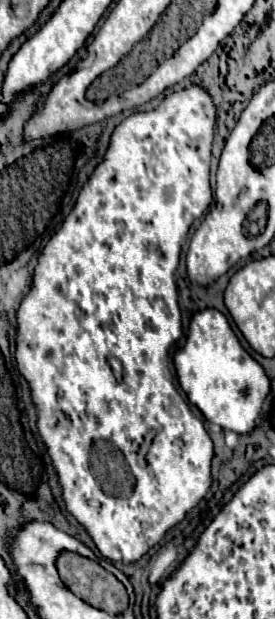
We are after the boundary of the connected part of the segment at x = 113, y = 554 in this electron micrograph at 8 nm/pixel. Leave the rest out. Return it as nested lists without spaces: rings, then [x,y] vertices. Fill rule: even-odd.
[[[190,84],[188,88],[180,92],[168,94],[160,106],[148,112],[134,112],[128,118],[124,118],[112,132],[110,136],[110,146],[106,148],[104,160],[94,168],[92,176],[86,180],[84,188],[80,190],[76,198],[76,206],[70,210],[70,214],[64,218],[60,230],[48,240],[46,248],[38,256],[38,264],[34,268],[32,284],[24,300],[20,302],[16,310],[16,368],[18,372],[26,378],[30,384],[30,396],[36,406],[36,426],[38,434],[48,450],[48,456],[52,460],[52,468],[58,476],[60,488],[62,488],[62,498],[66,502],[66,510],[86,528],[86,532],[92,536],[98,552],[112,560],[112,562],[136,562],[140,560],[154,544],[162,540],[162,536],[176,526],[188,510],[192,510],[208,492],[212,484],[210,476],[210,462],[212,462],[212,440],[208,432],[204,430],[204,424],[200,418],[196,418],[180,392],[176,390],[170,370],[168,370],[168,350],[170,346],[182,336],[182,322],[180,322],[180,308],[178,308],[178,292],[176,292],[176,282],[174,282],[174,272],[178,268],[180,260],[180,246],[196,218],[200,218],[208,204],[212,202],[212,190],[210,190],[210,158],[212,158],[212,138],[214,138],[214,128],[216,128],[216,106],[208,90],[200,84]],[[112,360],[122,364],[122,372],[116,374]],[[94,438],[110,438],[124,454],[126,462],[130,462],[130,470],[134,470],[136,476],[136,490],[130,498],[110,498],[98,490],[94,476],[90,474],[88,468],[88,450],[90,442]]]

